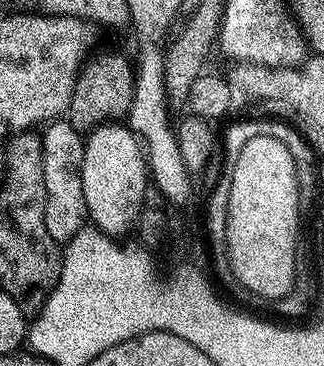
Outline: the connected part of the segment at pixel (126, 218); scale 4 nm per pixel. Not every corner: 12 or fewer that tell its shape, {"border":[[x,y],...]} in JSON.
{"border":[[126,124],[86,134],[87,216],[112,239],[136,228],[149,188]]}

